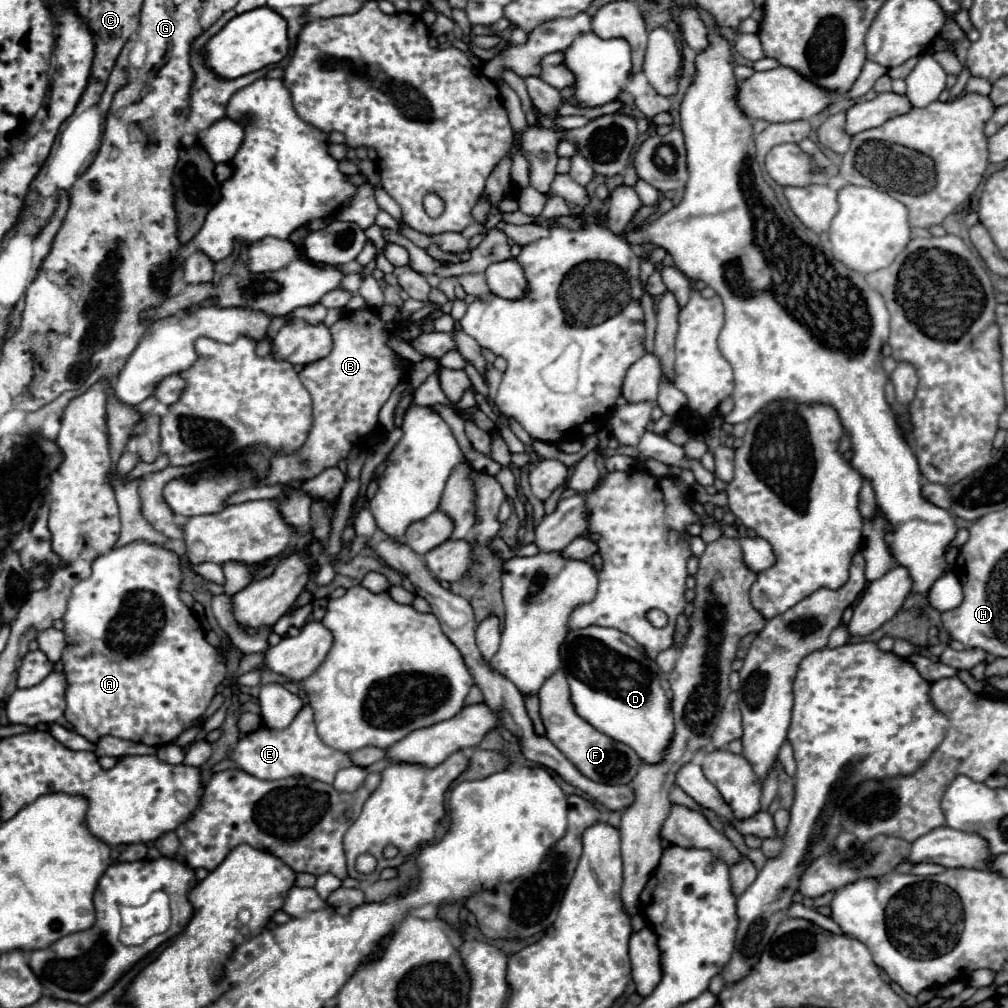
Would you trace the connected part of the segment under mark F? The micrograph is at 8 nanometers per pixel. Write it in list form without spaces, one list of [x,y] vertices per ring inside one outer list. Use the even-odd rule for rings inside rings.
[[[558,670],[544,682],[544,686],[538,692],[538,698],[540,698],[540,718],[544,722],[546,736],[552,740],[552,744],[556,744],[556,748],[560,748],[560,752],[564,752],[564,756],[584,776],[604,784],[632,782],[632,778],[636,776],[636,768],[640,768],[640,758],[630,746],[618,740],[612,740],[610,736],[592,728],[584,718],[576,716],[576,710],[572,708],[572,702],[568,696],[568,682],[564,672]]]

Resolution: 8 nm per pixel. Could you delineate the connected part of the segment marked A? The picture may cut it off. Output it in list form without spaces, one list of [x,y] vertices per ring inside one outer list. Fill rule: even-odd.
[[[144,542],[112,548],[98,556],[92,562],[92,574],[72,588],[62,616],[66,638],[62,664],[68,684],[66,720],[86,740],[96,742],[100,736],[110,734],[148,746],[164,746],[176,740],[182,730],[190,728],[212,702],[218,684],[226,678],[226,664],[220,664],[216,648],[206,642],[200,620],[178,598],[178,590],[178,556]]]

